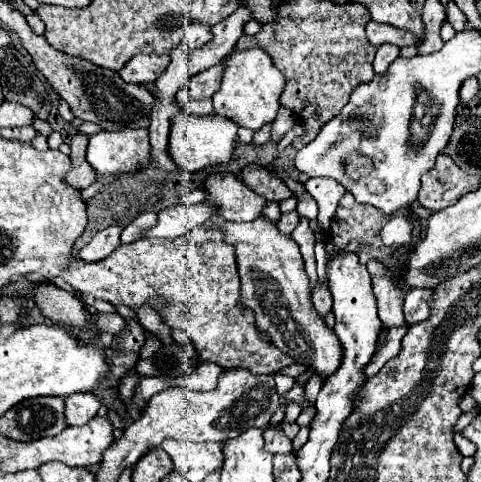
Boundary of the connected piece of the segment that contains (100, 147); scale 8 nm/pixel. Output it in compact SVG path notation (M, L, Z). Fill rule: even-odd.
M146 127L100 131L90 135L86 161L96 173L118 175L130 173L151 165L150 137Z

